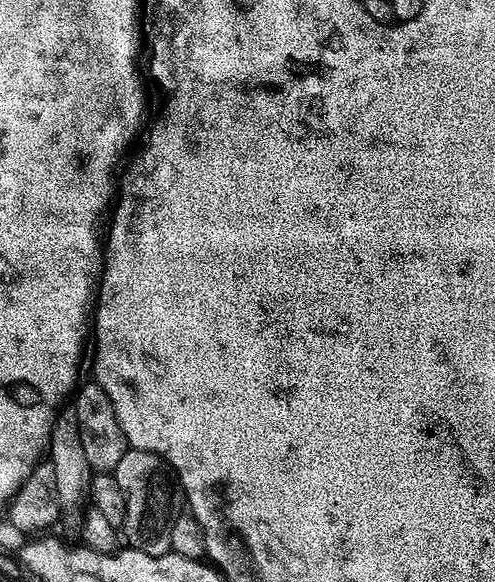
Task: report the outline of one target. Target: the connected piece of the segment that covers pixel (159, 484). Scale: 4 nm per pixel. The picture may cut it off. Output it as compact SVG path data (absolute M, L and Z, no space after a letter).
M129 447L122 454L122 458L114 470L114 475L116 484L120 488L122 495L124 495L124 523L122 525L122 531L124 531L125 538L133 544L131 547L136 550L143 549L145 546L152 546L148 544L154 543L159 536L161 539L168 532L170 517L173 515L172 488L174 492L174 484L170 479L168 465L164 463L164 459L161 456L156 456L154 453L147 452L146 450Z

